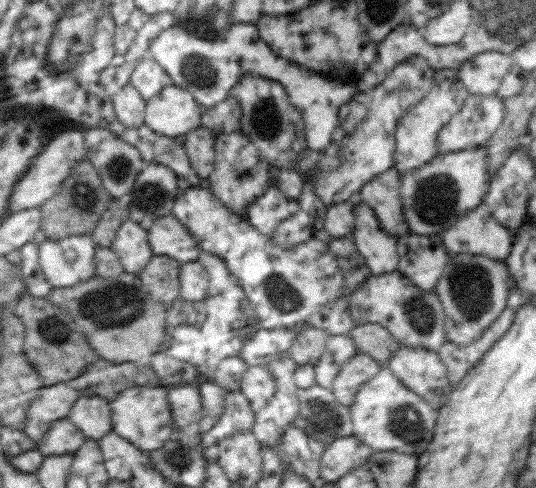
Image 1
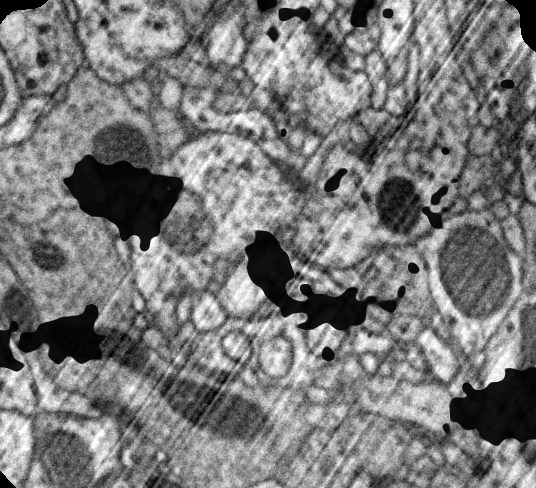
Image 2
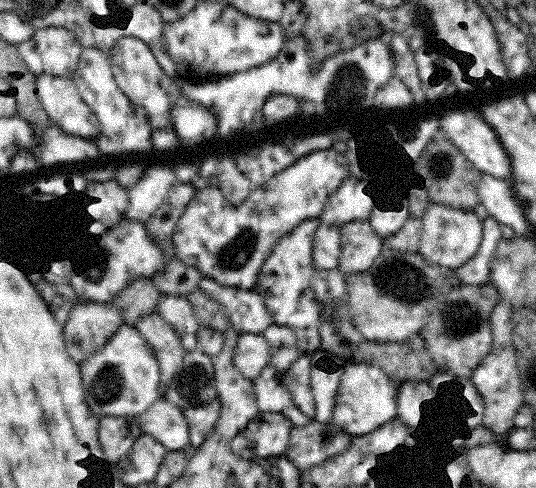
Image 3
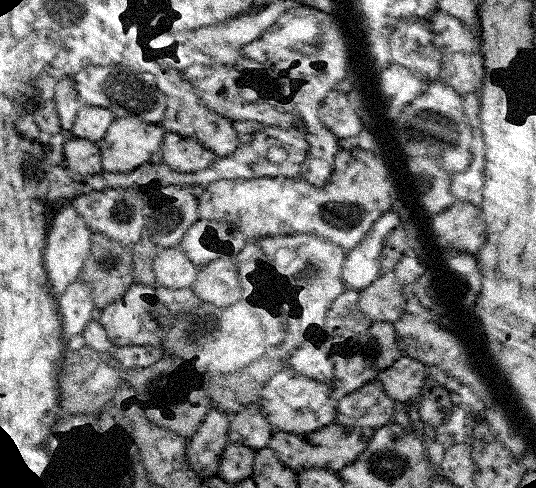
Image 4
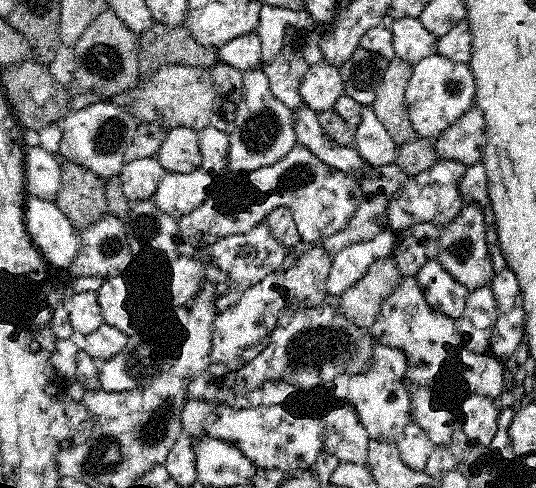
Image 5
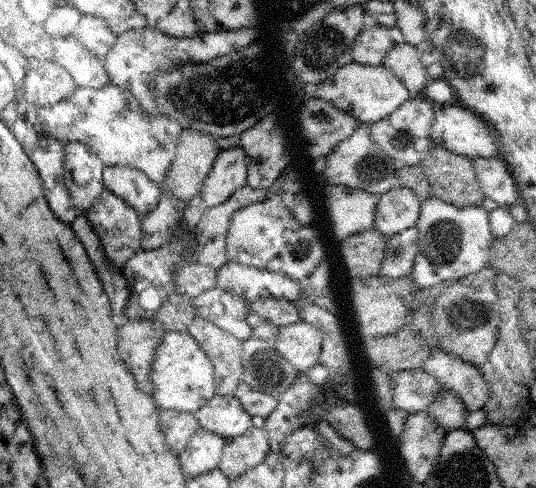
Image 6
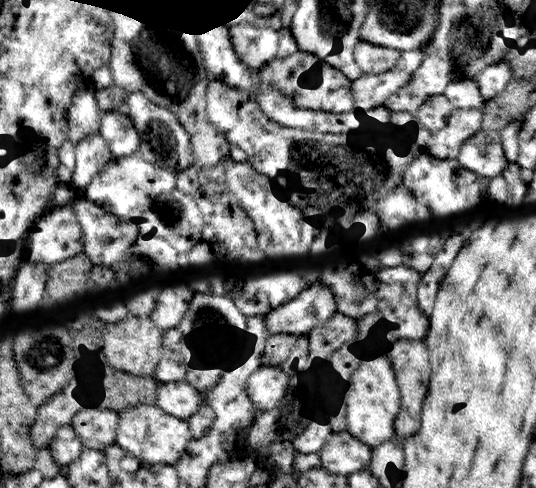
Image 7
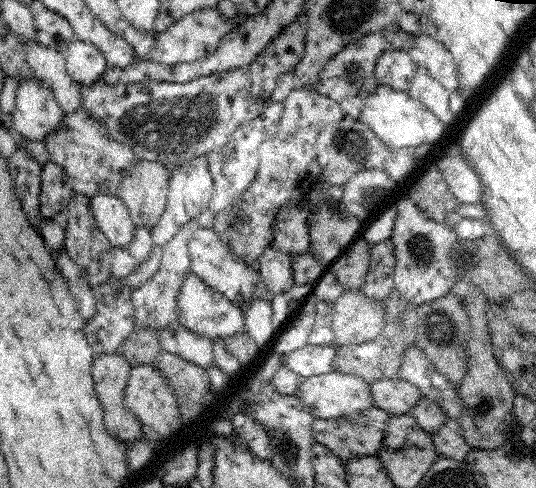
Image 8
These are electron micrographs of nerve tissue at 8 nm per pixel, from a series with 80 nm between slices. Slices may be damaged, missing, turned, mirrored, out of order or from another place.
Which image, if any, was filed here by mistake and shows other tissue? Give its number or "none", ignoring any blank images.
2

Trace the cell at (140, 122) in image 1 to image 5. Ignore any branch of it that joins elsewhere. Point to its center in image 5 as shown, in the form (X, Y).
(85, 316)

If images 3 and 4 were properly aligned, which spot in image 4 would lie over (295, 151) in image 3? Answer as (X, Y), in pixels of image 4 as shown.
(241, 168)

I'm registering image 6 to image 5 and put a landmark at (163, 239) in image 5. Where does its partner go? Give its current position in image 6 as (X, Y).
(351, 164)

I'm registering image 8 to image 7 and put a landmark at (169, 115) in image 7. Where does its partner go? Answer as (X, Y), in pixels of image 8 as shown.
(345, 51)

